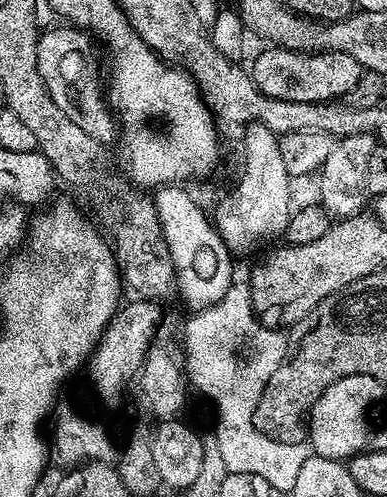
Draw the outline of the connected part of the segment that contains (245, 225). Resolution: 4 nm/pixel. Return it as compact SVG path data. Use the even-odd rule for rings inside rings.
M250 122L243 138L243 172L237 187L213 210L215 228L232 253L239 254L277 234L282 235L293 212L293 179L282 161L279 137L260 122Z

